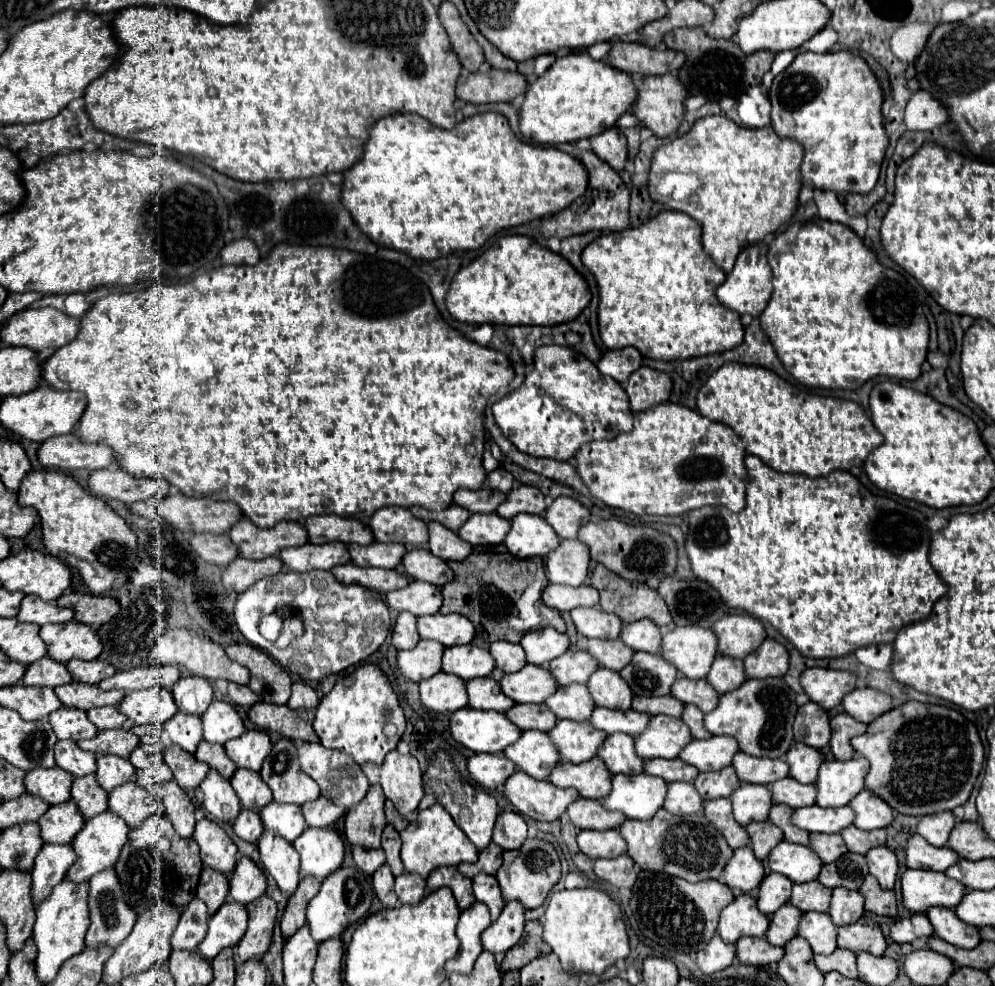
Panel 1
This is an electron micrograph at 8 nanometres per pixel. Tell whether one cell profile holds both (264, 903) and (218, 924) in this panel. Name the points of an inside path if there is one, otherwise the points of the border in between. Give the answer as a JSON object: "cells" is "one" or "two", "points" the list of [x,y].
{"cells":"two","points":[[233,947],[240,942],[247,930],[249,912],[246,905]]}

